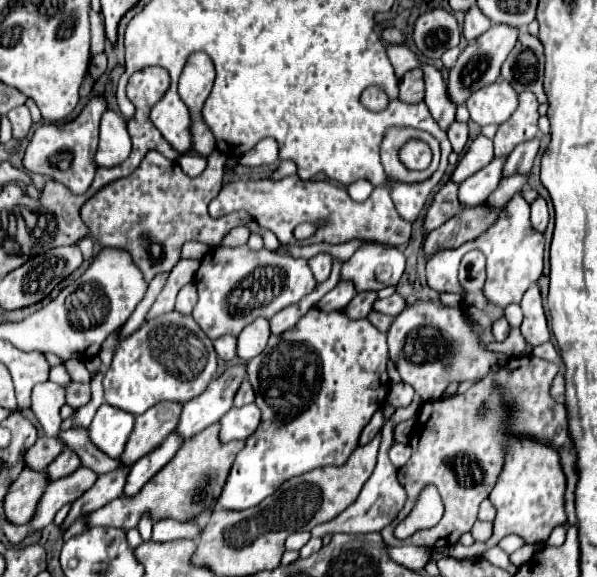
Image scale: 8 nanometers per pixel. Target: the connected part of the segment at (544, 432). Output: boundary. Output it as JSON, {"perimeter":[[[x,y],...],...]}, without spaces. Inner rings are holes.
{"perimeter":[[[535,355],[513,357],[507,361],[505,369],[485,377],[485,381],[475,383],[463,395],[451,395],[447,399],[427,401],[421,407],[415,429],[411,433],[411,459],[405,465],[405,477],[401,485],[405,487],[409,497],[417,497],[417,489],[425,485],[425,481],[433,481],[437,489],[441,489],[441,497],[445,497],[445,505],[449,505],[449,513],[445,513],[445,521],[435,525],[433,529],[423,529],[411,535],[409,539],[397,539],[393,529],[402,521],[415,504],[407,502],[398,516],[387,527],[381,529],[381,537],[387,545],[417,545],[427,549],[443,549],[451,547],[459,541],[459,537],[471,531],[477,521],[479,503],[491,493],[497,473],[501,473],[505,449],[508,446],[508,435],[521,433],[529,437],[541,437],[543,441],[553,441],[553,445],[561,453],[563,471],[567,473],[567,497],[565,511],[567,523],[575,525],[575,487],[577,487],[577,471],[575,471],[575,443],[569,435],[569,419],[567,407],[559,405],[551,397],[553,377],[559,373],[557,363],[543,361]]]}

